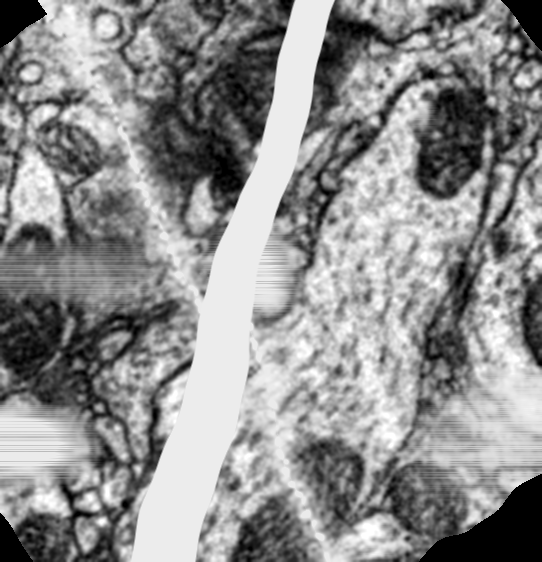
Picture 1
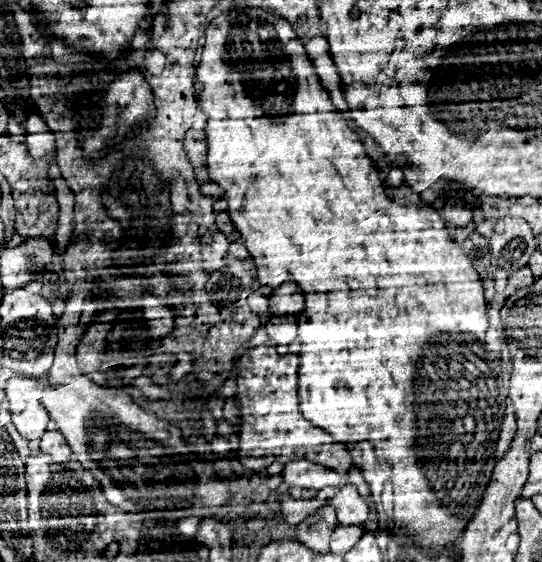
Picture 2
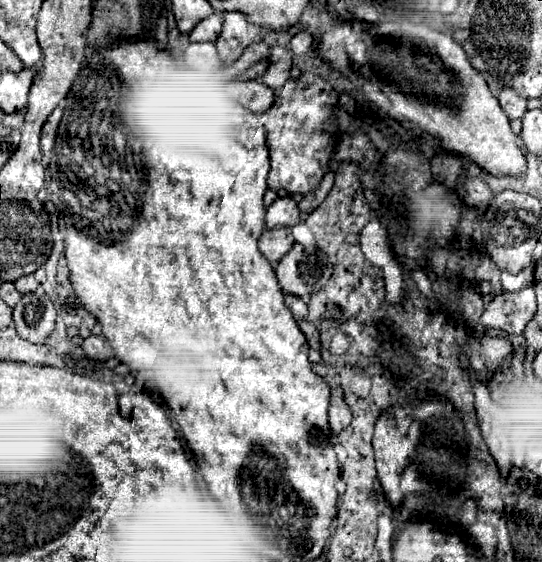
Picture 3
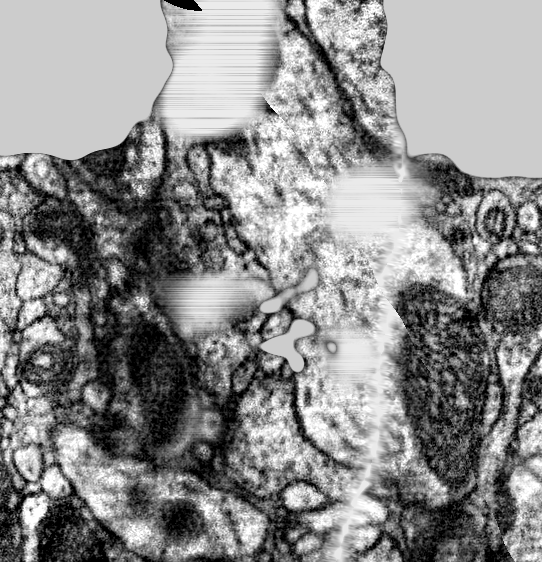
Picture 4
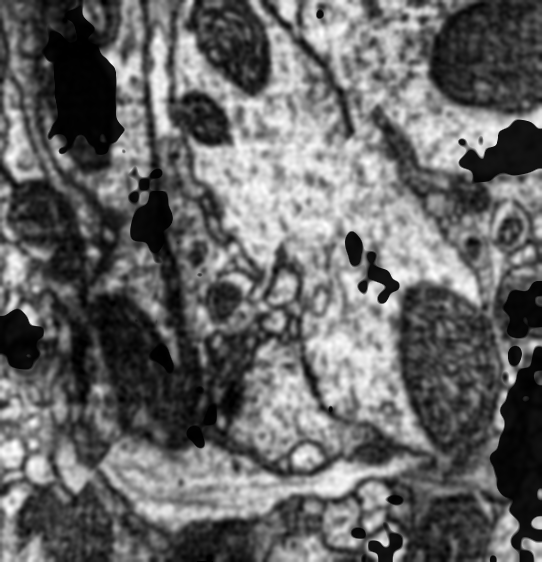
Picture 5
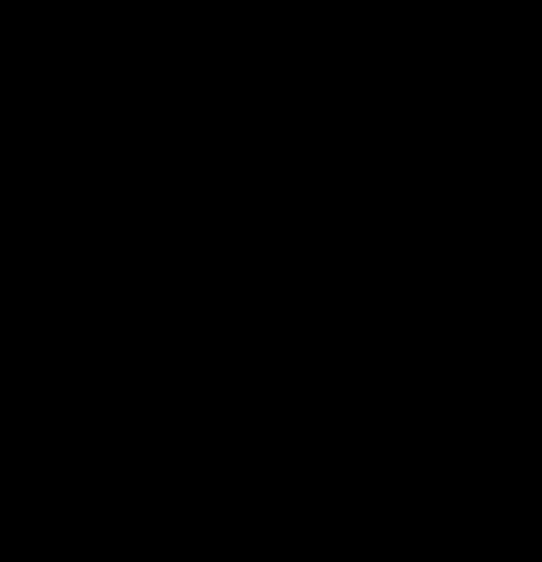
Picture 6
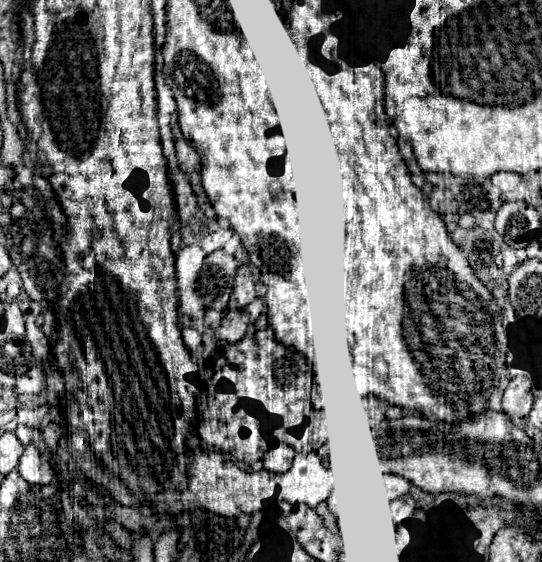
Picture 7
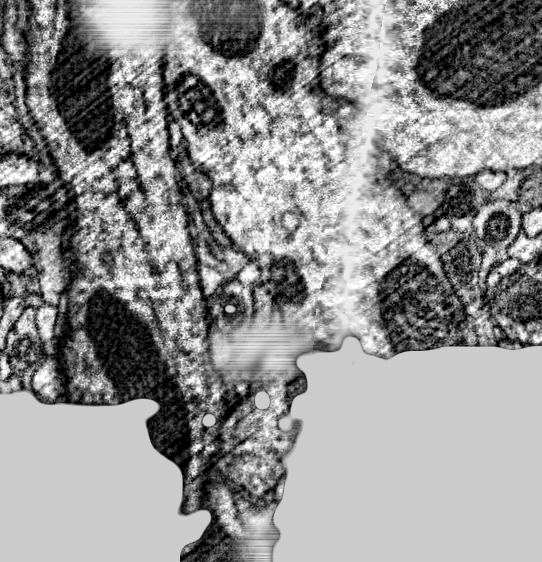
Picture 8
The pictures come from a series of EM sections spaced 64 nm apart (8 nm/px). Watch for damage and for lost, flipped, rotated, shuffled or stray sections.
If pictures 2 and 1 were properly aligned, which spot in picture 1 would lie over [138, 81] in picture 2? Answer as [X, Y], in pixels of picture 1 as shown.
[357, 48]

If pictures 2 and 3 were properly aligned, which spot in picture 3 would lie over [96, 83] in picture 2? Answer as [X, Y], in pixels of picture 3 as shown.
[434, 477]

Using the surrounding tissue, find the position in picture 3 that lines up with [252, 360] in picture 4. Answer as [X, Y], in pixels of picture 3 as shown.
[306, 213]

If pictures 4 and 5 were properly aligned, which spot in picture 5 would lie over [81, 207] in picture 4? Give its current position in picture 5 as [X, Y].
[65, 199]

